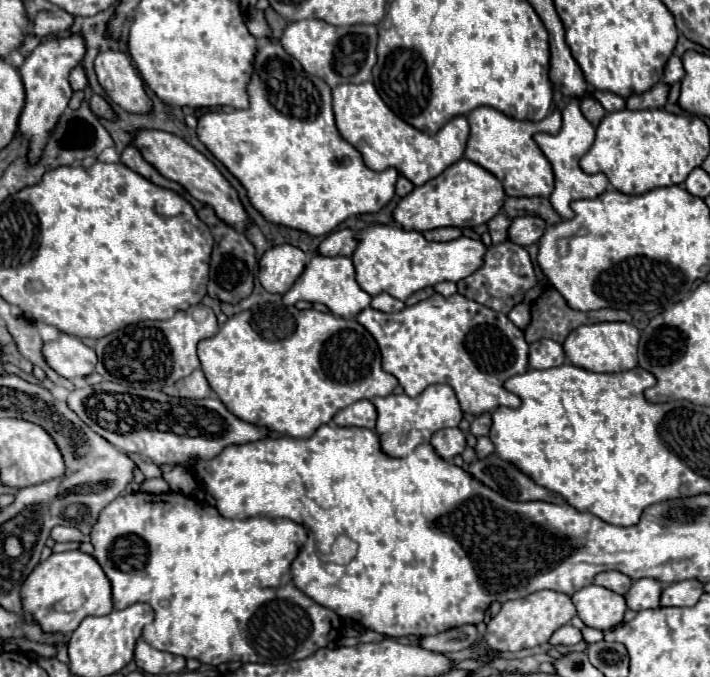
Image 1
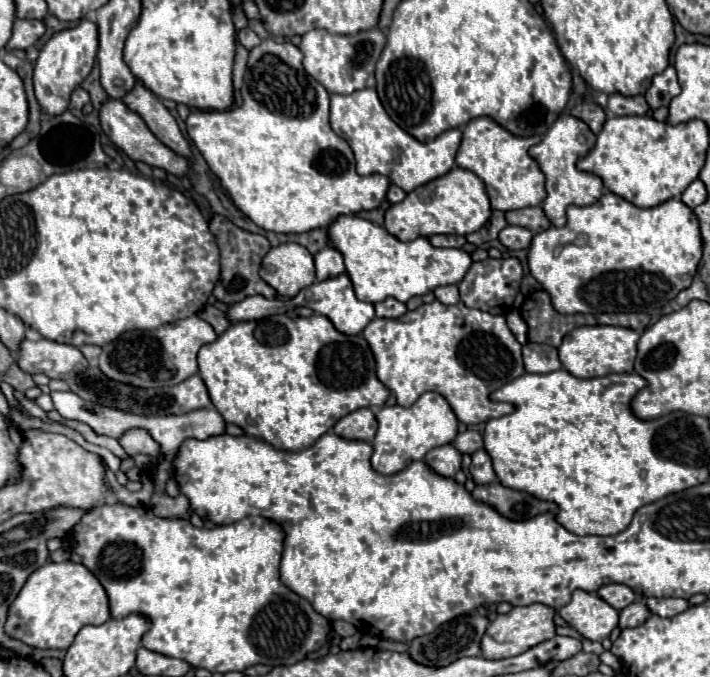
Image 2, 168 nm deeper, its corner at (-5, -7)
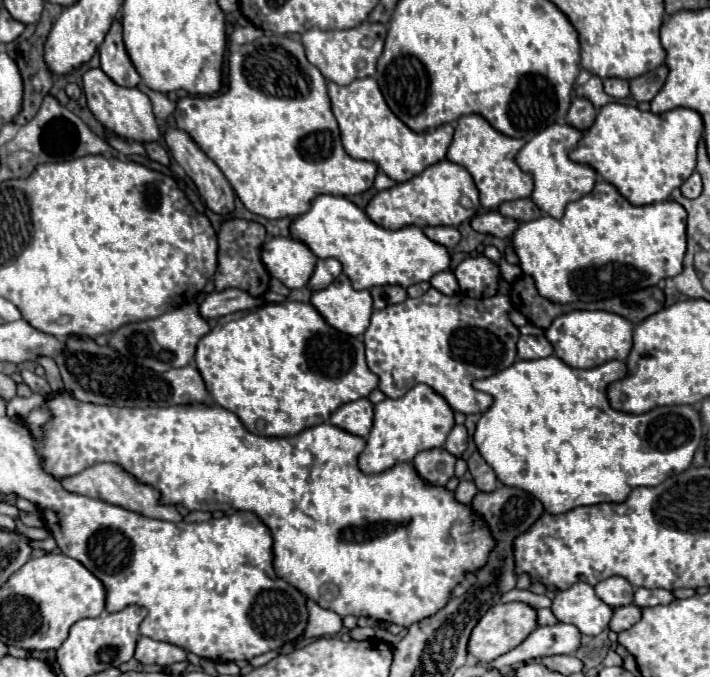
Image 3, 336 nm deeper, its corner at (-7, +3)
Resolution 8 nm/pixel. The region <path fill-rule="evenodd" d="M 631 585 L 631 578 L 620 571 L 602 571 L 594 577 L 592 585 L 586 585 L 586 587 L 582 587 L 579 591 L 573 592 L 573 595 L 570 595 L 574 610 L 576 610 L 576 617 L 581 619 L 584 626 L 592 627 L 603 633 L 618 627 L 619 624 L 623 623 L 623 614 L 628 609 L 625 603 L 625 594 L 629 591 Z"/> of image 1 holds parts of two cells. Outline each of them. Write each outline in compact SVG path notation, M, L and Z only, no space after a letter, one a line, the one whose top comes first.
M609 570L597 574L596 577L594 577L593 584L625 596L631 588L632 580L620 571Z
M586 585L579 591L573 592L573 595L570 595L570 597L574 610L576 610L576 617L581 619L584 626L592 627L603 633L623 623L623 614L628 609L625 603L625 596L609 591L609 589L599 585Z

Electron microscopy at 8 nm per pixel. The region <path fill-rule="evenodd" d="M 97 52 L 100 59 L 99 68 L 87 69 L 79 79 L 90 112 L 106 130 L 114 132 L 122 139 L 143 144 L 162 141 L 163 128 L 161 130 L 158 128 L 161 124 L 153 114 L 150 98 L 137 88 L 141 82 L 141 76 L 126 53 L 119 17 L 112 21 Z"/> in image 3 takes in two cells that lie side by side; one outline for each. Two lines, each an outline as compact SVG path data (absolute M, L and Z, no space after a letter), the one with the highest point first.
M119 17L112 21L112 25L100 43L97 52L99 52L100 59L99 68L110 79L115 79L119 86L138 86L141 82L141 76L132 65L130 56L126 53L126 47L123 43L123 28Z
M101 68L87 69L79 82L88 109L106 130L114 132L122 139L137 143L162 141L163 128L158 128L161 124L153 114L150 98L137 87L119 86L115 79L110 79Z

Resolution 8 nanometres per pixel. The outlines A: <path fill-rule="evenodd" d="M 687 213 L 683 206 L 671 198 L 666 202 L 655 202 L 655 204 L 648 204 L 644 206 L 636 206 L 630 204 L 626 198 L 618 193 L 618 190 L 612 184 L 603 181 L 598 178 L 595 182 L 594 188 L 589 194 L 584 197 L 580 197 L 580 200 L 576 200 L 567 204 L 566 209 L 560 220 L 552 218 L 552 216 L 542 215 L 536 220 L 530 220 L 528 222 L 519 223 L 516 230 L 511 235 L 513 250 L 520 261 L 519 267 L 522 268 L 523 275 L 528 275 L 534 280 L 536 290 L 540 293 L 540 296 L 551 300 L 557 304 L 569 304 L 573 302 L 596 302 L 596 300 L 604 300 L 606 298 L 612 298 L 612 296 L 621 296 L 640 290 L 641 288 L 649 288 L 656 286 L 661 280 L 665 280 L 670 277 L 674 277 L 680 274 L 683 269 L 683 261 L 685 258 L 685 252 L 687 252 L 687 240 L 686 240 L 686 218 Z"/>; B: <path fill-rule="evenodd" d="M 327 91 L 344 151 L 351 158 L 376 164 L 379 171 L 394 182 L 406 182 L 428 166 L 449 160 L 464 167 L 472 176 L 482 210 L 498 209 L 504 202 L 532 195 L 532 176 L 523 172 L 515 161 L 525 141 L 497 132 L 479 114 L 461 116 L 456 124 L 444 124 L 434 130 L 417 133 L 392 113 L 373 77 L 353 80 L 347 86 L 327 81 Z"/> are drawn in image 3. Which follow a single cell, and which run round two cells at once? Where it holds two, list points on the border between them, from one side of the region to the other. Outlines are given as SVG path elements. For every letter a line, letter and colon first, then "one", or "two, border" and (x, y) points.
A: one
B: two, border (454, 124), (451, 142), (447, 148), (445, 159)

